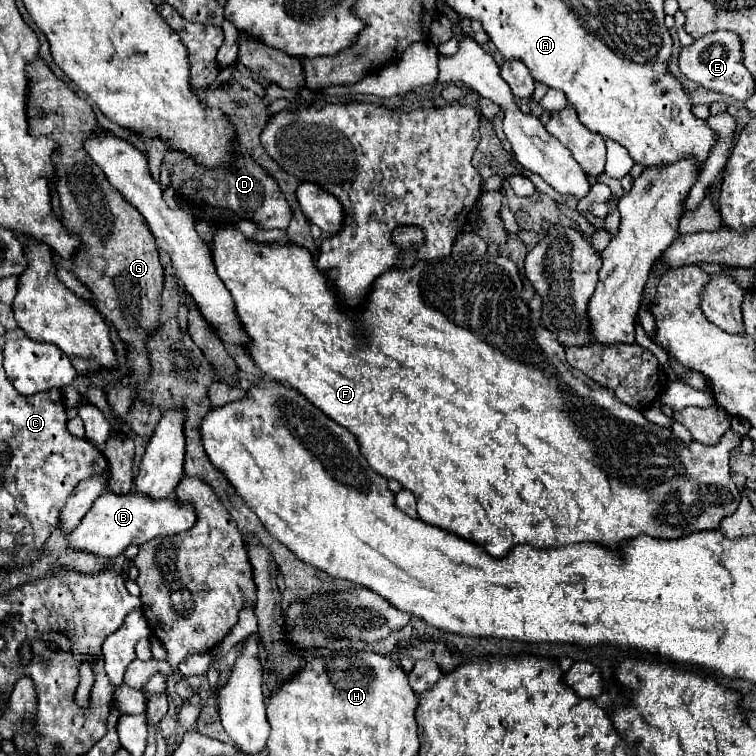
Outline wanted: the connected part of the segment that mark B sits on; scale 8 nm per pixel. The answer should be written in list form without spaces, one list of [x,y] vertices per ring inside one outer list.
[[[104,492],[94,500],[90,512],[82,518],[78,528],[68,536],[70,548],[94,554],[98,558],[116,558],[124,554],[130,544],[144,544],[158,536],[172,536],[188,530],[196,522],[196,514],[192,508],[174,504],[174,498],[152,500],[142,494],[126,494],[116,496],[112,492]]]

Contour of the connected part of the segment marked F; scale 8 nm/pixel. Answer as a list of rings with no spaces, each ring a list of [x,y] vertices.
[[[220,224],[212,236],[212,258],[218,276],[230,290],[236,316],[242,324],[242,330],[248,336],[244,352],[256,362],[256,366],[270,378],[290,384],[300,394],[304,394],[314,406],[318,406],[328,418],[348,428],[360,442],[360,452],[384,478],[398,480],[404,488],[414,492],[418,504],[418,518],[422,522],[434,524],[442,530],[448,530],[464,540],[470,540],[482,546],[490,556],[502,558],[518,544],[530,544],[536,548],[568,546],[576,542],[600,542],[616,548],[622,540],[636,538],[638,534],[648,534],[652,538],[680,538],[700,530],[718,528],[724,516],[736,512],[740,504],[740,490],[734,488],[734,480],[728,466],[728,454],[734,446],[742,442],[736,432],[726,432],[722,440],[714,446],[704,446],[696,440],[684,444],[676,438],[670,428],[648,422],[642,412],[618,402],[614,392],[590,380],[586,374],[566,366],[564,346],[558,344],[558,338],[544,328],[538,320],[532,322],[530,308],[522,300],[522,276],[516,264],[500,254],[450,254],[442,258],[442,278],[440,278],[440,260],[416,260],[410,268],[390,268],[386,274],[374,280],[370,292],[358,308],[346,308],[336,288],[330,284],[326,272],[322,272],[314,256],[298,244],[268,244],[254,242],[244,236],[234,224]]]

